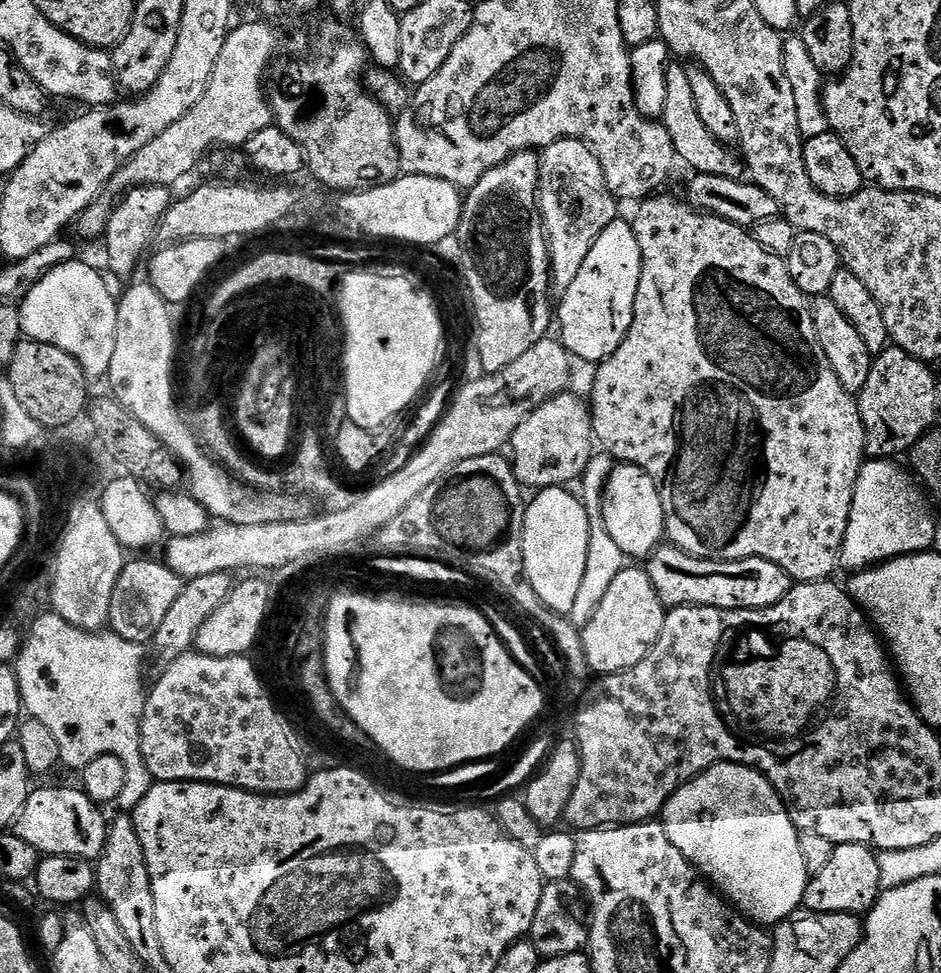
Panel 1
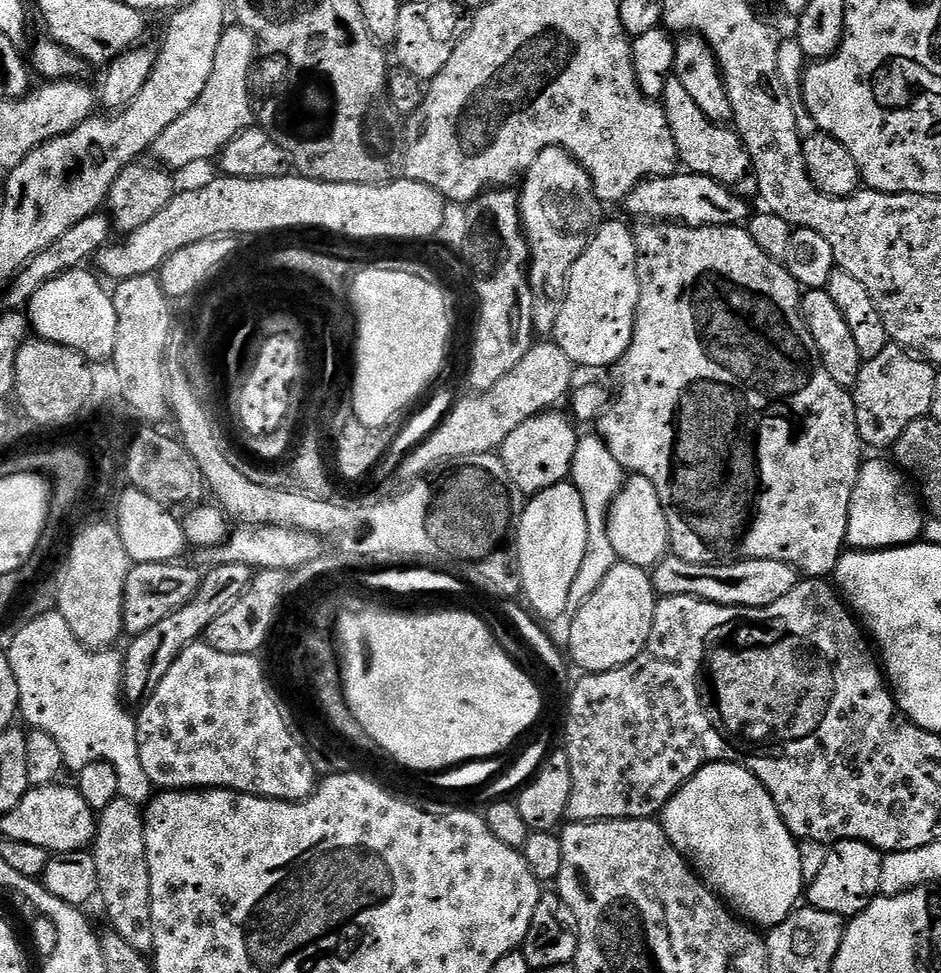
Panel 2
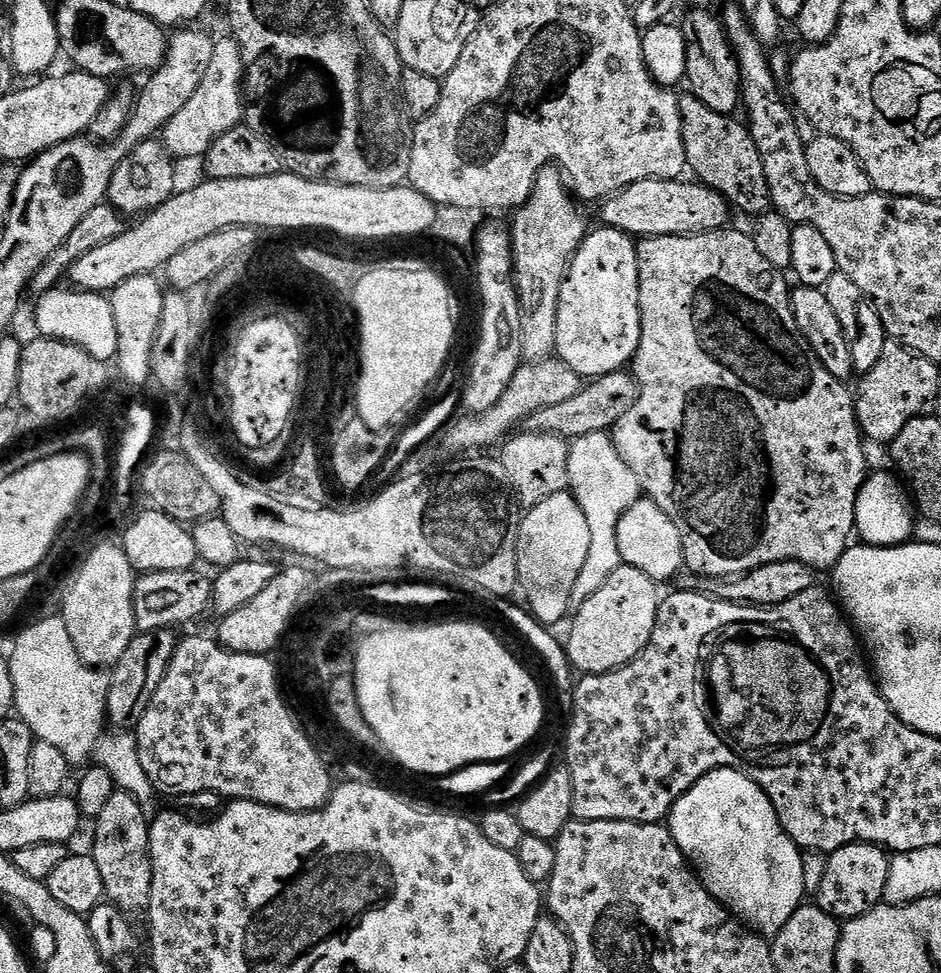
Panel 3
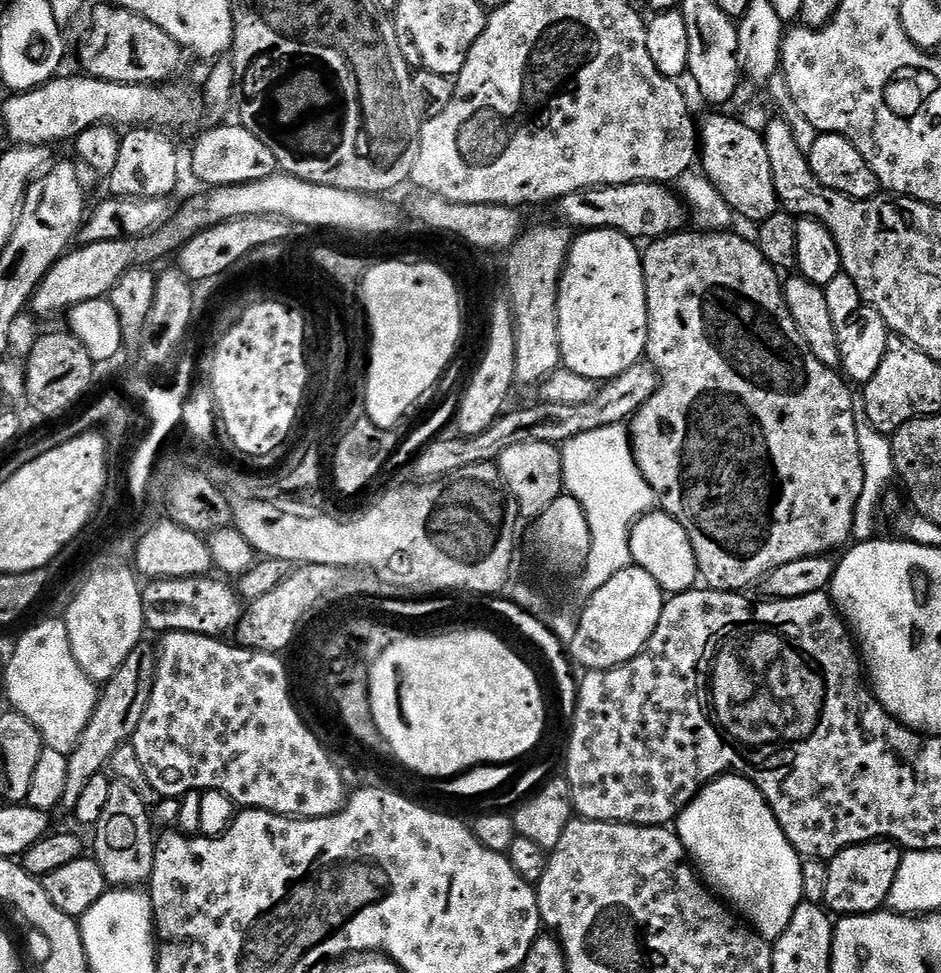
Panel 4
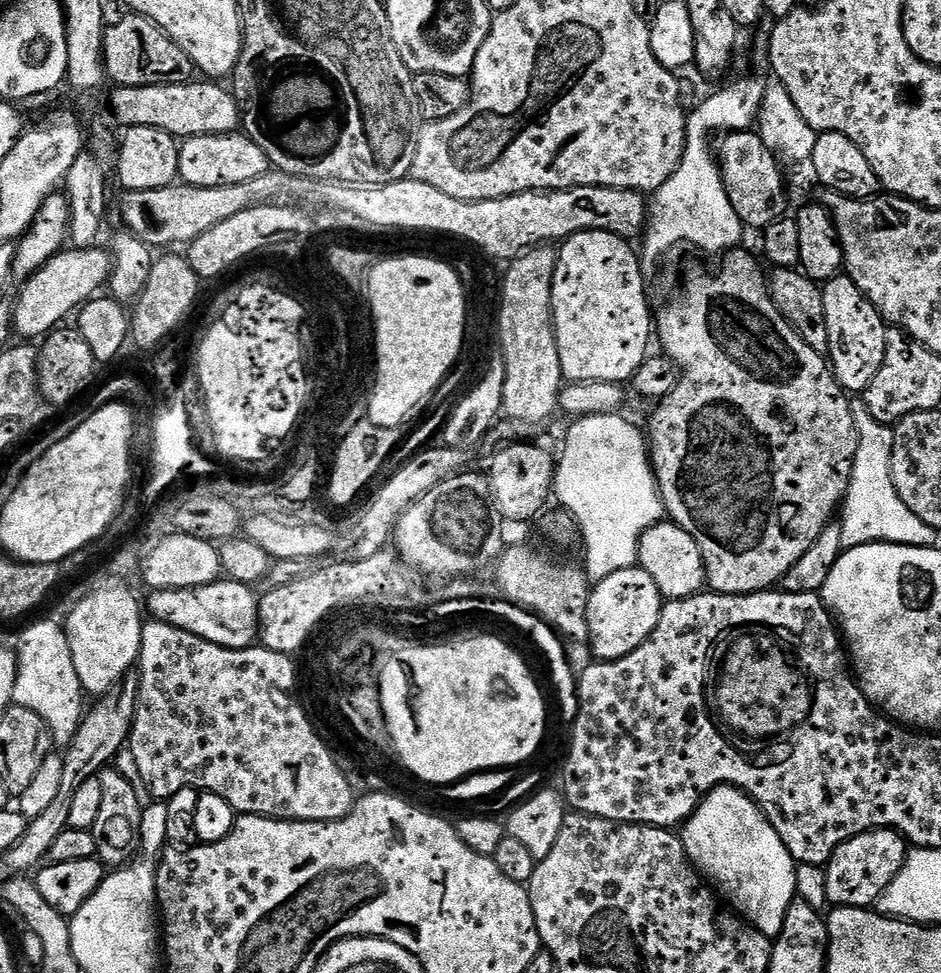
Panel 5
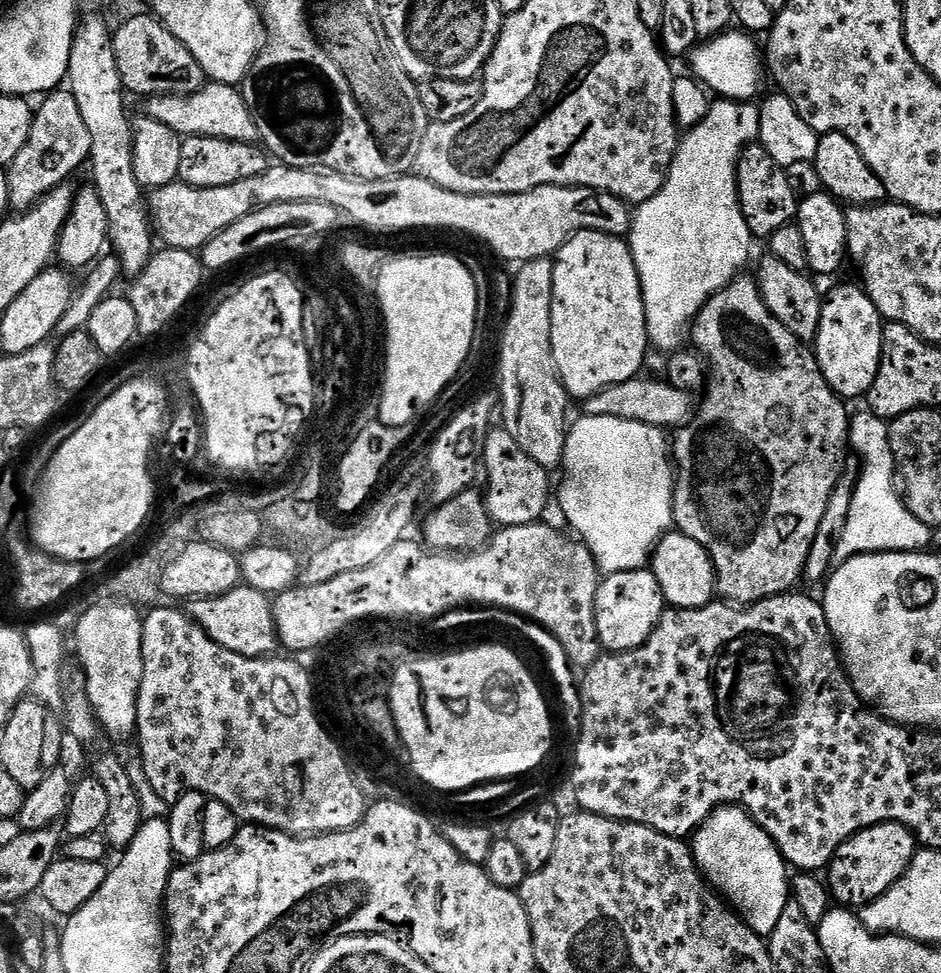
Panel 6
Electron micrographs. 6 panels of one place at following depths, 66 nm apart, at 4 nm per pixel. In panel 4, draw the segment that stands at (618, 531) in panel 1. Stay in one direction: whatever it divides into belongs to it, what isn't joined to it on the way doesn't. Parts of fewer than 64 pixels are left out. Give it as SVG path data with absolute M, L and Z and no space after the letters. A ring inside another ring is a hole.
M663 510L647 512L632 525L632 531L628 534L628 555L631 563L651 574L666 594L688 592L700 575L694 558L694 546L686 530L682 530L680 523Z

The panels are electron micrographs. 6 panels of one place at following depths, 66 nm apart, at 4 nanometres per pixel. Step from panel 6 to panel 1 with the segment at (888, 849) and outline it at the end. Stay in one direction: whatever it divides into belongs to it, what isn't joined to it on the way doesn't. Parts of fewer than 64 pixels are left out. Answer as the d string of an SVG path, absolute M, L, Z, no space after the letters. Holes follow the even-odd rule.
M838 844L822 874L810 877L803 907L809 912L867 914L880 899L881 891L877 853L861 844Z

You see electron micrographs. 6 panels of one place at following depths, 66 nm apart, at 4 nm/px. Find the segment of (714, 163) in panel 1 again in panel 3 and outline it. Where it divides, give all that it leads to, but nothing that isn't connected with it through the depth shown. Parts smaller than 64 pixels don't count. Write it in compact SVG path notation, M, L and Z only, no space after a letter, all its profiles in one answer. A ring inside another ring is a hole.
M691 94L680 96L682 114L682 142L686 142L686 158L691 175L699 183L722 194L733 209L749 212L752 218L769 211L772 199L766 186L766 172L762 170L762 154L754 146L752 131L747 123L736 121L735 115L723 116L710 106L698 102Z

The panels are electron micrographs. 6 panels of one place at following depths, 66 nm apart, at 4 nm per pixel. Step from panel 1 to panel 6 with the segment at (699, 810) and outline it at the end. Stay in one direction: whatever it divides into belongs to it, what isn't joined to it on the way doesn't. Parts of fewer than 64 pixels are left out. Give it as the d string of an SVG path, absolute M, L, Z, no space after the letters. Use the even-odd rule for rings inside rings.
M739 806L715 808L690 840L692 856L709 885L748 923L750 930L771 938L790 899L790 868L778 846Z

